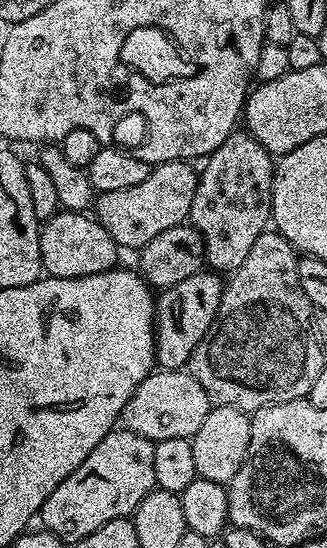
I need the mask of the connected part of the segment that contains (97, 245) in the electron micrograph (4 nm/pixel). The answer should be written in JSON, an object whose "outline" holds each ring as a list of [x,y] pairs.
{"outline":[[[59,211],[41,222],[38,234],[40,235],[42,271],[47,277],[76,279],[84,275],[103,273],[119,264],[120,247],[112,239],[108,230],[97,219],[85,212]]]}

